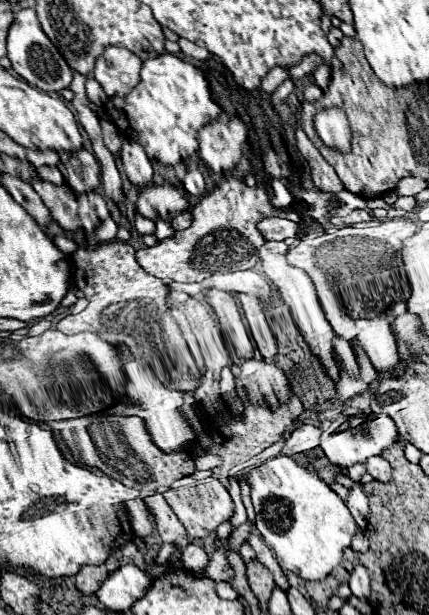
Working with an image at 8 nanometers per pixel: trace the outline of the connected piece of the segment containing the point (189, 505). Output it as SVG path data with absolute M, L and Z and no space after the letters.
M186 476L174 482L171 488L180 490L168 490L164 494L164 498L170 504L170 508L174 510L174 514L178 516L178 520L186 526L190 538L210 536L222 522L230 520L234 514L234 502L232 502L228 490L214 476L210 476L206 480L194 480L191 476Z

